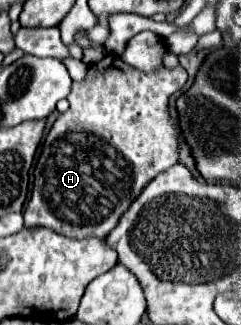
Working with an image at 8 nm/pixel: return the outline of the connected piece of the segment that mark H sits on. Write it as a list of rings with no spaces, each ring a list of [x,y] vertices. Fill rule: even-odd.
[[[106,56],[100,64],[94,64],[88,70],[84,82],[74,82],[72,92],[68,94],[70,108],[54,122],[34,168],[32,198],[24,208],[26,228],[42,226],[76,240],[106,238],[118,226],[118,220],[128,206],[140,196],[144,186],[180,160],[180,128],[170,114],[170,96],[176,90],[182,90],[186,80],[188,74],[184,68],[160,68],[156,74],[144,74]]]

